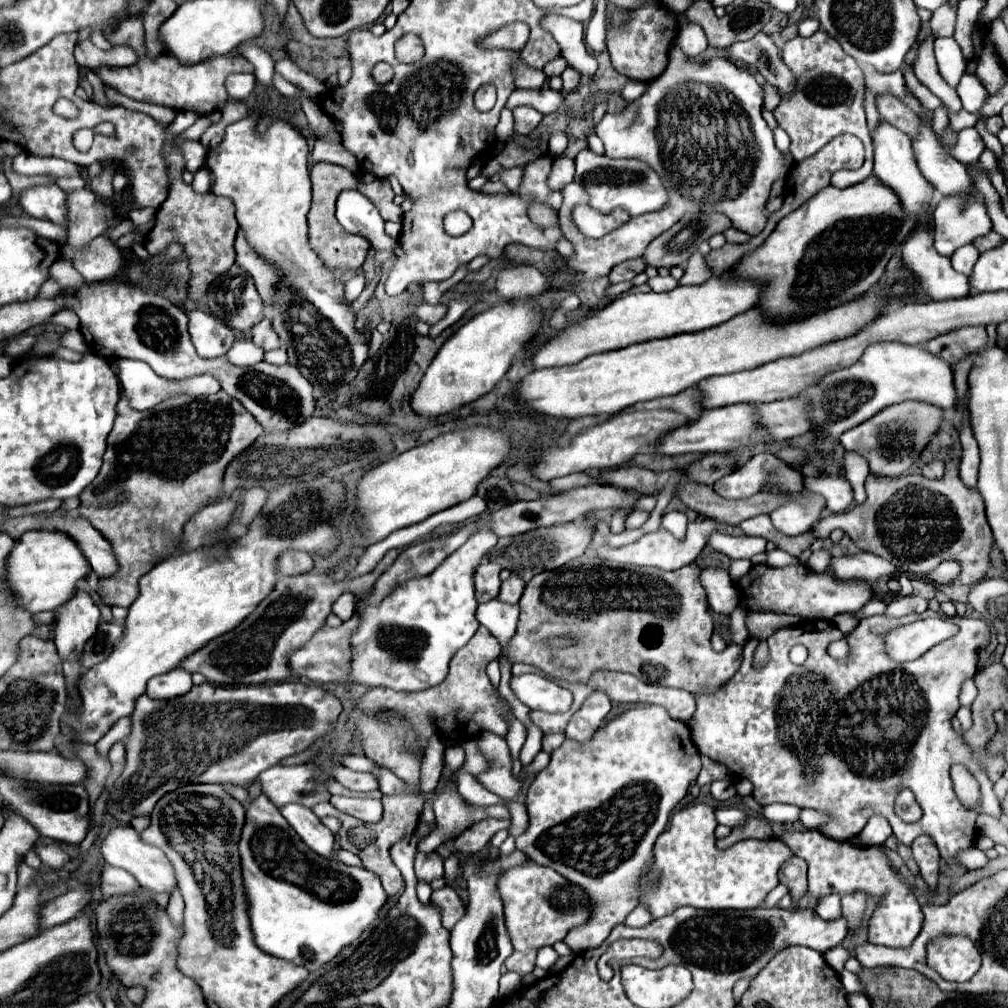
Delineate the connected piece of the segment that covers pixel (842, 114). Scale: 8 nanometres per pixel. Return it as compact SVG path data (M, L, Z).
M815 32L809 38L793 38L783 48L785 64L797 76L795 96L789 100L781 100L781 104L773 110L777 124L791 138L791 156L795 162L813 156L837 134L855 134L865 144L865 164L857 170L839 170L831 176L831 184L835 188L847 188L867 180L873 174L873 144L867 132L865 110L863 110L863 72L859 64L843 52L843 48L833 40L827 32Z

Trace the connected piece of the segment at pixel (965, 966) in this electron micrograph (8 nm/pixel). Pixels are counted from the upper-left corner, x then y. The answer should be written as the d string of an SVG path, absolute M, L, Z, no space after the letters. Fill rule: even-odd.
M943 934L927 944L927 964L943 980L967 982L979 970L981 954L967 936Z

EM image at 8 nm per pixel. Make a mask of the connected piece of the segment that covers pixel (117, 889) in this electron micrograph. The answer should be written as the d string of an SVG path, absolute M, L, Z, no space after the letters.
M103 864L101 868L101 894L103 896L119 896L119 894L133 892L137 888L139 884L129 872L115 868L111 864Z

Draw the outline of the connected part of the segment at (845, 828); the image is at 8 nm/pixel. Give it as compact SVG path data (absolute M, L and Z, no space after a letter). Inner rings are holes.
M927 610L927 612L919 614L919 616L915 614L915 616L905 616L905 618L869 616L869 618L863 618L863 620L859 622L859 626L857 626L853 632L849 632L849 634L839 632L839 630L835 628L835 624L829 622L829 620L815 620L809 628L807 628L807 626L805 626L805 628L803 628L803 626L785 626L785 628L775 630L775 632L767 638L771 660L769 660L769 664L767 664L765 668L761 668L761 670L753 670L753 666L751 666L751 662L753 662L753 650L757 648L757 642L759 642L755 636L751 636L751 638L745 642L745 646L743 646L743 662L741 662L741 668L735 672L735 676L733 676L731 680L727 680L725 684L721 684L719 688L715 688L713 692L699 692L699 694L695 694L697 710L695 710L695 714L693 714L693 726L691 726L691 728L693 728L693 740L695 740L697 748L699 748L699 752L701 752L703 756L715 760L715 762L725 764L735 776L741 776L741 778L751 780L753 786L755 786L755 788L753 788L753 798L755 798L755 802L761 804L761 806L767 806L767 804L773 804L773 802L783 802L783 804L793 804L793 806L799 806L799 808L825 810L827 814L831 814L831 822L829 822L827 826L819 828L819 830L821 830L825 836L829 836L829 838L849 840L849 838L857 836L857 834L863 830L863 826L867 824L867 820L869 820L871 816L879 814L879 816L883 816L883 818L889 820L889 824L891 824L891 828L893 828L893 834L895 834L897 840L903 842L905 846L911 846L915 838L919 838L921 834L927 834L927 836L935 842L935 846L937 846L941 858L943 858L949 866L955 866L955 868L961 866L961 862L957 860L957 854L963 852L963 850L975 848L975 840L977 840L975 820L977 820L977 814L979 814L979 812L985 812L985 814L989 814L989 816L993 816L993 818L999 818L999 816L1001 816L1001 806L999 806L999 798L997 798L995 792L993 792L993 782L985 776L983 766L981 766L981 764L977 762L977 758L973 756L973 750L969 750L969 744L965 744L965 738L963 738L961 734L957 734L957 732L951 730L951 716L953 716L955 710L959 708L957 694L959 694L961 682L963 682L965 678L971 678L971 676L977 672L977 652L979 652L981 646L987 646L987 644L989 644L989 628L987 628L987 624L985 624L983 620L973 620L973 618L959 618L959 616L955 616L953 622L959 626L957 636L953 636L953 638L949 638L949 640L943 640L941 644L935 644L935 646L933 646L929 652L925 652L921 658L901 664L901 662L891 660L891 658L883 652L881 634L883 634L885 630L891 630L891 628L895 628L895 626L899 626L899 624L907 624L907 622L913 622L913 620L919 620L919 618L929 618L929 616L935 616L935 614L933 614L931 610ZM839 638L845 638L845 640L849 642L849 648L851 648L851 650L849 650L849 660L847 660L847 662L837 662L837 660L833 660L833 658L827 654L829 642L839 640ZM795 644L803 644L803 646L809 650L809 656L807 656L807 660L805 660L803 666L795 666L795 664L791 664L791 660L789 660L789 650L791 650L791 646L795 646ZM953 764L963 764L963 766L967 766L969 772L971 772L971 774L977 778L977 782L981 784L981 804L979 804L979 812L965 810L965 808L961 806L961 802L957 800L957 796L955 796L955 792L953 792L951 778L949 778L949 768L951 768ZM903 788L913 790L913 794L915 794L919 806L923 808L923 816L921 816L921 820L915 822L915 824L905 824L905 822L903 822L901 818L897 818L895 812L893 812L893 804L895 804L895 798L897 798L897 790L903 790Z

